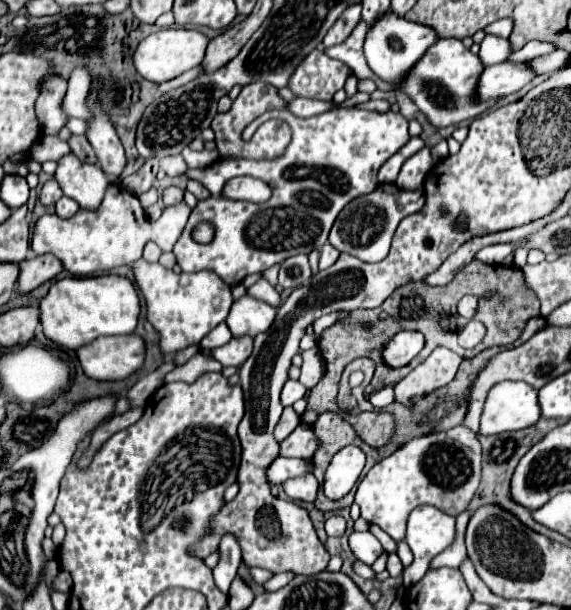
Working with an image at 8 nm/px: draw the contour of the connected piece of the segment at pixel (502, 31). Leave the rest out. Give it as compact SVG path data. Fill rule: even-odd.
M501 18L501 20L493 22L493 24L489 24L485 28L485 32L495 34L495 36L501 36L501 38L509 38L511 32L513 32L513 20L511 18Z

